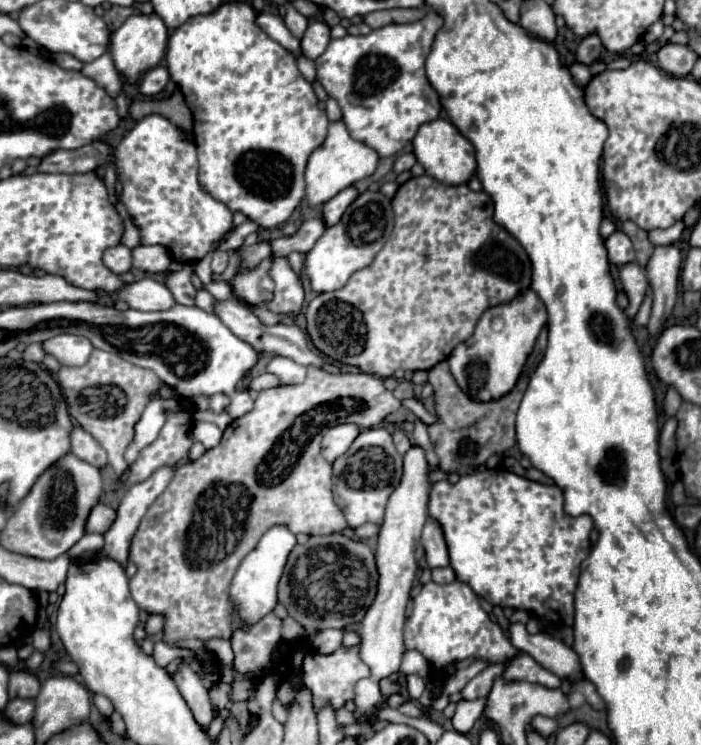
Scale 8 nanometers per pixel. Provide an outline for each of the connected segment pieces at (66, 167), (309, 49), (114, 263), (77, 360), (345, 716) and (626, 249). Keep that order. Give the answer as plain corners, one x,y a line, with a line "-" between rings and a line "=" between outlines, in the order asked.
148,115
142,121
138,121
138,127
134,127
130,133
122,137
122,141
116,147
110,147
106,141
92,141
84,147
78,147
76,151
60,149
42,159
38,167
28,167
24,173
90,173
98,167
108,163
108,157
114,157
116,163
116,175
122,181
122,193
120,199
132,217
132,223
140,231
140,243
142,245
162,245
168,249
170,257
178,263
196,263
204,259
204,255
212,249
216,241
220,241
230,229
232,229
232,213
224,203
218,203
208,193
202,191
198,183
198,159
196,159
196,147
192,141
192,133
182,131
180,127
172,125
168,119
160,115
=
312,21
302,37
302,53
308,59
320,57
330,43
330,27
324,21
=
124,245
108,247
108,251
104,251
102,259
104,259
104,265
112,273
126,273
132,269
132,255
130,255
130,249
=
56,335
44,341
46,353
54,355
62,365
84,365
92,353
92,343
78,335
=
346,703
344,707
340,707
340,709
336,709
336,721
338,723
342,723
342,725
346,725
346,723
354,723
354,715
352,715
352,711
354,711
354,705
352,703
=
620,229
614,231
608,239
606,239
606,251
608,251
608,261
614,265
624,265
624,263
632,263
634,261
634,249
632,249
632,241
628,239
628,235
624,235

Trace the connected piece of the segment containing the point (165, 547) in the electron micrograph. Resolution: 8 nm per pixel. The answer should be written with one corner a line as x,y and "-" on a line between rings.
308,367
308,375
306,375
306,381
300,383
300,385
292,385
292,387
272,387
272,389
264,389
258,393
256,401
254,401
254,409
248,411
246,415
234,419
228,429
224,431
224,437
220,441
220,445
216,445
214,449
206,451
200,459
192,461
192,463
184,463
184,465
178,465
176,471
174,471
174,477
172,481
168,483
168,487
164,489
164,493
148,507
144,519
140,521
140,527
134,535
134,541
132,541
132,547
130,547
130,561
136,563
138,571
136,575
130,579
130,593
132,593
132,599
136,601
136,605
146,611
146,613
156,613
156,615
162,615
164,617
164,627
162,627
162,633
164,633
164,641
174,645
174,647
186,647
190,651
200,651
196,655
196,659
200,661
200,681
204,683
206,689
212,689
218,681
220,681
220,667
216,663
216,657
214,653
204,645
208,639
230,639
232,637
232,605
228,601
228,589
230,589
230,583
232,583
232,577
240,565
240,561
246,557
246,553
250,553
256,543
260,541
260,537
274,525
278,523
284,523
288,525
290,531
294,533
306,533
306,535
330,535
330,533
338,533
342,529
348,527
342,511
336,507
334,503
334,495
332,495
332,465
320,455
320,441
324,437
324,433
334,427
334,425
340,425
340,423
354,423
358,425
360,429
372,429
372,427
378,427
390,413
394,413
396,409
402,407
402,401
398,401
392,391
388,391
384,385
382,385
382,379
374,377
374,375
368,375
368,373
328,373
324,371
322,367

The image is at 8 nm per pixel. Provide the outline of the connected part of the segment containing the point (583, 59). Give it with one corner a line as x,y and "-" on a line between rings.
588,35
580,41
578,49
576,49
576,61
590,67
592,63
596,63
600,59
600,51
602,51
602,41
598,35

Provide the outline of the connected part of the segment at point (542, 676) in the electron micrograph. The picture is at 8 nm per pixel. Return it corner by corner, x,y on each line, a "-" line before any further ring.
430,581
422,587
422,591
412,599
412,615
408,617
404,627
404,643
406,649
416,649
424,655
436,681
444,681
442,673
446,667
460,663
466,657
478,657
482,661
488,661
490,665
508,661
508,667
502,673
504,681
530,681
550,689
556,689
562,683
558,675
544,669
528,653
512,647
510,639
502,633
502,627
488,617
488,613
480,607
476,593
462,581
454,581
448,585

